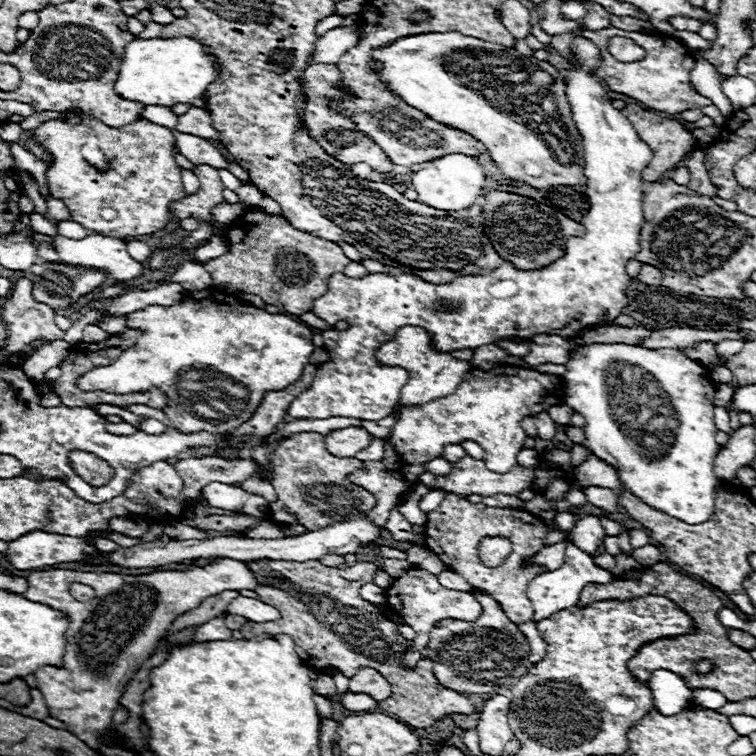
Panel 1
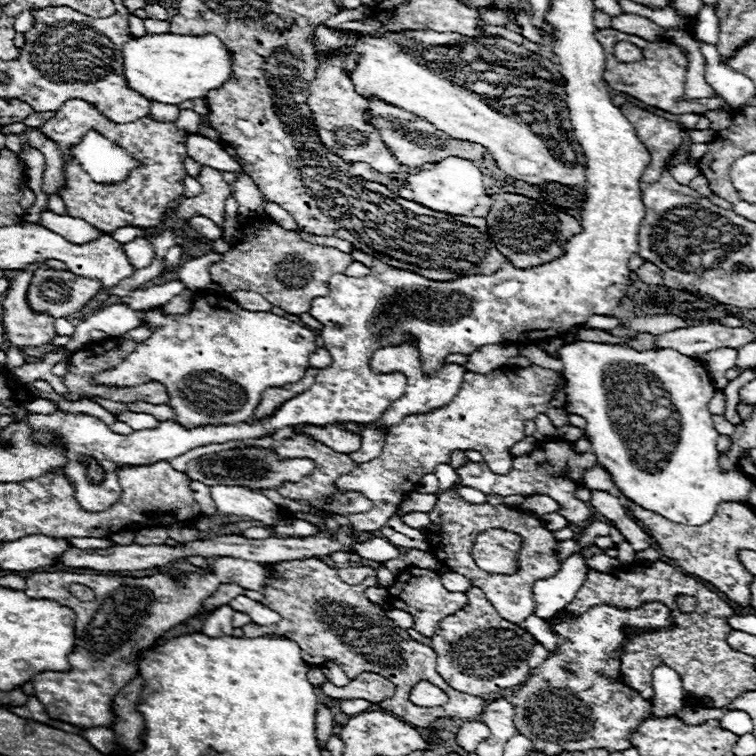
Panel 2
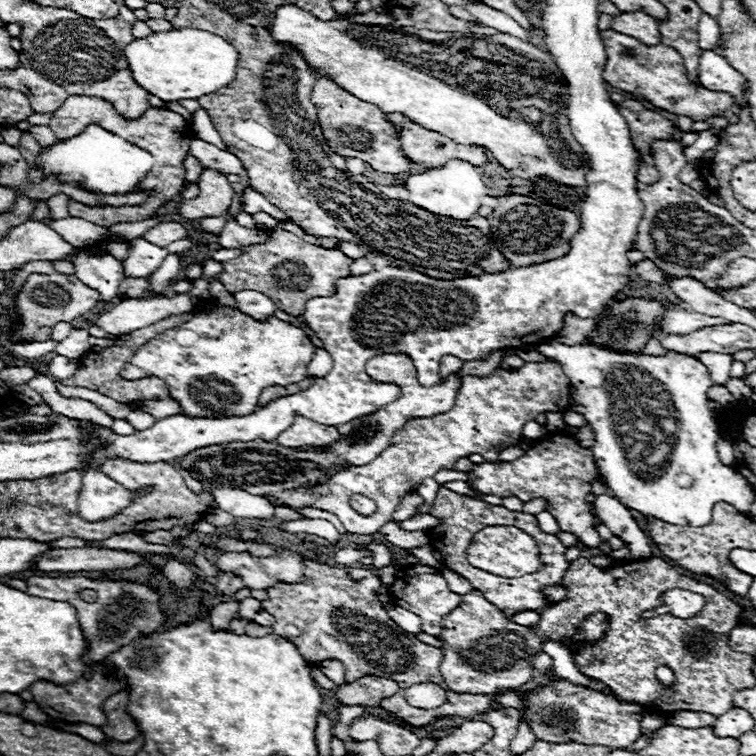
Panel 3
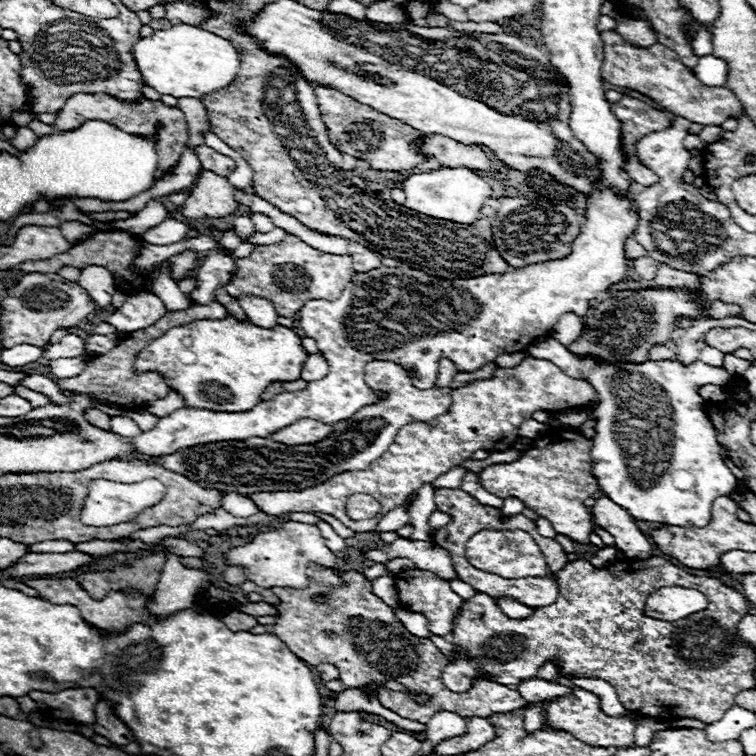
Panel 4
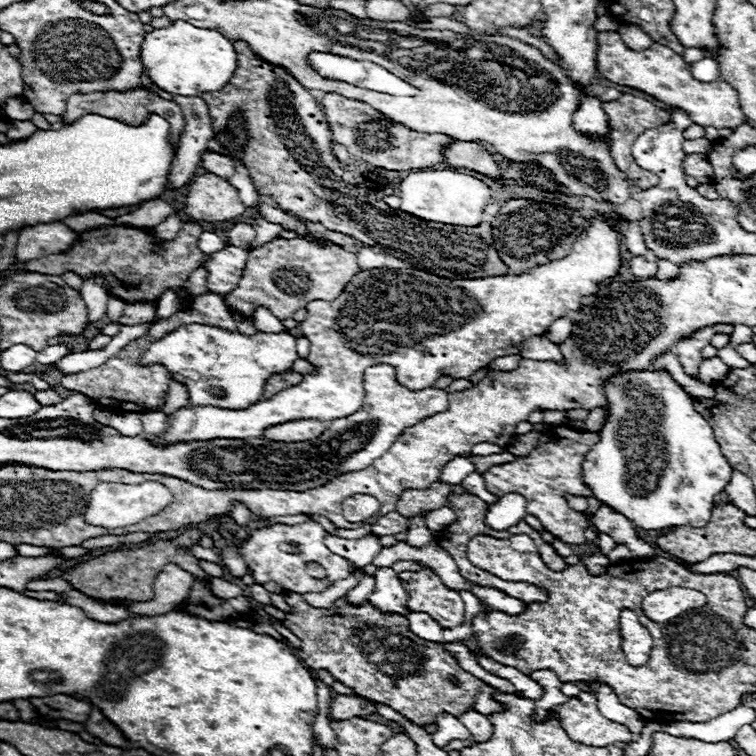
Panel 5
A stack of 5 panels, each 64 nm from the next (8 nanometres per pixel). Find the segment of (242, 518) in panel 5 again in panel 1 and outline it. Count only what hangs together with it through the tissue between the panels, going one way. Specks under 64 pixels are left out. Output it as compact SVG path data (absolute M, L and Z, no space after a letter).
M212 482L204 488L204 498L210 506L222 508L222 510L244 510L260 520L266 520L264 510L266 510L266 500L260 496L252 496L244 492L238 486L222 484L222 482Z

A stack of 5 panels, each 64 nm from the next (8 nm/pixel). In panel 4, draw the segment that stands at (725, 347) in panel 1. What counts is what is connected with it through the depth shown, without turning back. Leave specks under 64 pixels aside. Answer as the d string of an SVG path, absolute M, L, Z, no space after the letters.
M702 348L698 358L704 362L704 364L710 364L710 366L718 366L718 368L724 368L724 354L718 352L718 350L712 350L712 348Z

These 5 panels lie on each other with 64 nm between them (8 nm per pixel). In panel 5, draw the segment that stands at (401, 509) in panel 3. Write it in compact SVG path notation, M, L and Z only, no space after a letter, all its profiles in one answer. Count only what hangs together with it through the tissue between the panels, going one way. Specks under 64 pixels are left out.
M394 511L381 516L376 524L372 526L372 532L379 536L384 536L386 534L394 535L407 529L407 527L408 519Z

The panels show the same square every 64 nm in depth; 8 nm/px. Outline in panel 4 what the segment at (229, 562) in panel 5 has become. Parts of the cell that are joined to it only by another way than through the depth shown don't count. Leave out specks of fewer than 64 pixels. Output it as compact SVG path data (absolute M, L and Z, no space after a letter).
M228 566L228 568L222 572L222 580L224 580L228 586L240 586L240 584L246 580L246 576L244 576L242 568L238 568L238 566Z

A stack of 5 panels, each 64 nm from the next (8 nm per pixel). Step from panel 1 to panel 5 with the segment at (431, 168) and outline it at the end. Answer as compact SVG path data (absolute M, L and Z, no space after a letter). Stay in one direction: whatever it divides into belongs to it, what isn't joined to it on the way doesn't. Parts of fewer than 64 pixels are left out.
M424 170L410 174L400 184L400 196L402 196L402 210L418 216L428 218L434 222L444 224L456 224L456 226L476 226L484 220L484 206L488 204L490 188L468 174L462 174L457 170Z

